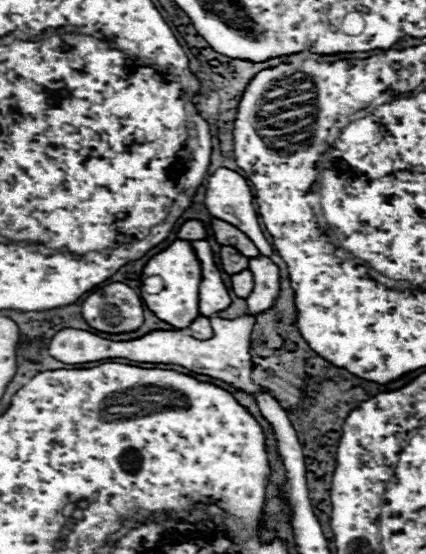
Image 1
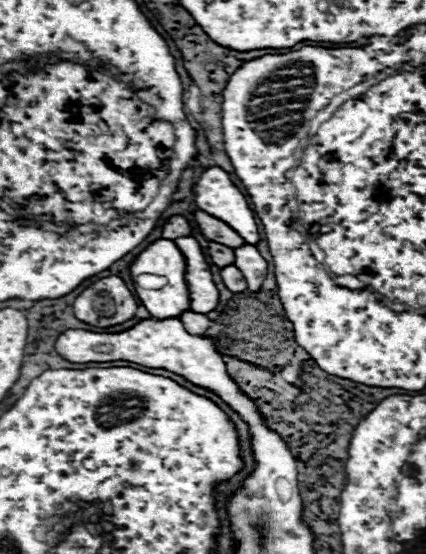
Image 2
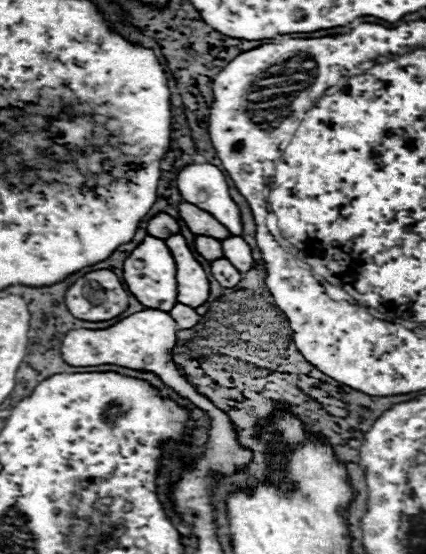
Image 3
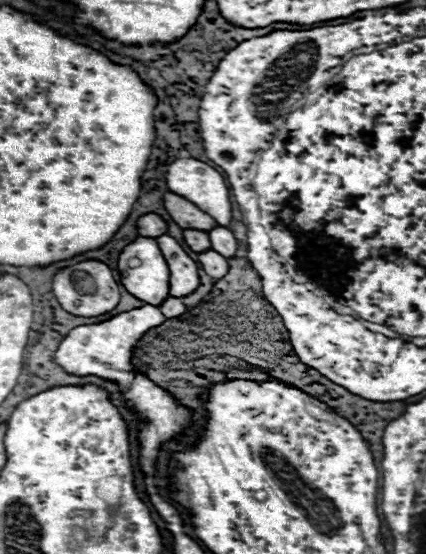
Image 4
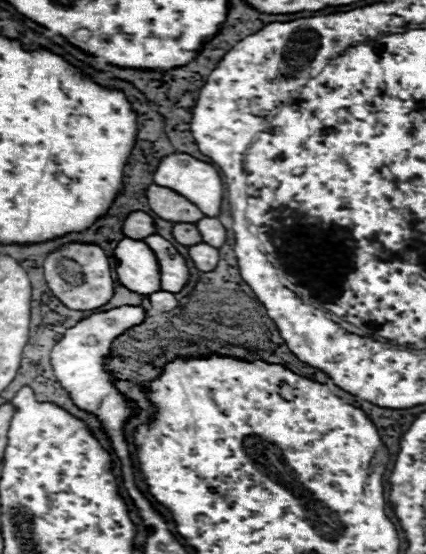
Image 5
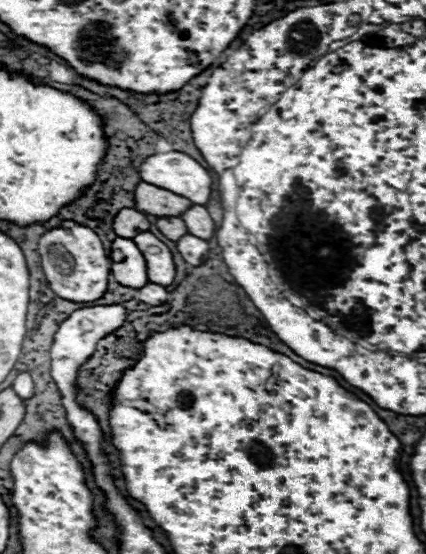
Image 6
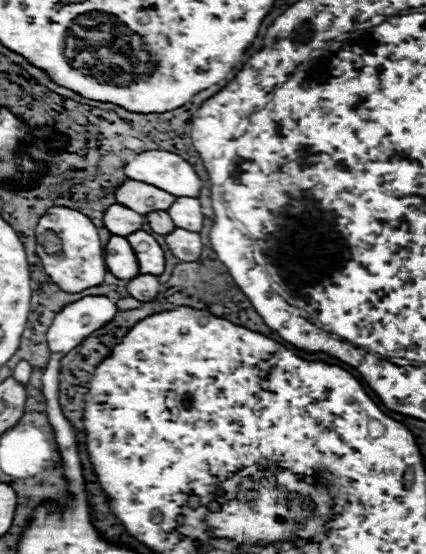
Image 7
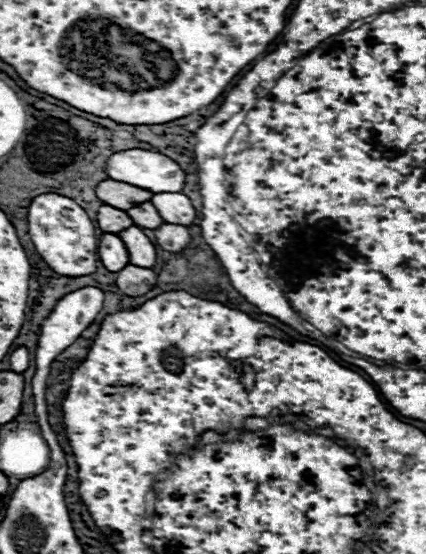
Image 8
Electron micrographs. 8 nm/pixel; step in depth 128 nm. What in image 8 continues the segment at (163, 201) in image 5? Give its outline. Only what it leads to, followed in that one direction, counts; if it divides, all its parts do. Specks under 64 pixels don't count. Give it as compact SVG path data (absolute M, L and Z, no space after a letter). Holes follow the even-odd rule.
M104 180L102 184L98 184L96 192L104 204L120 210L128 210L142 202L150 202L150 198L154 196L152 192L142 190L138 186L128 186L126 182L114 182L114 180Z

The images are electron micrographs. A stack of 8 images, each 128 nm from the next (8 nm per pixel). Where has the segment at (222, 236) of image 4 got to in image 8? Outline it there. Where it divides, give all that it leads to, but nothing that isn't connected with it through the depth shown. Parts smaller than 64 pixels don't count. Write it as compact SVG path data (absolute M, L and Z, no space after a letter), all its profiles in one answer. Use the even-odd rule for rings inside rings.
M160 192L152 198L152 202L158 208L158 214L162 214L162 220L168 224L190 226L196 220L196 208L190 198L180 192Z

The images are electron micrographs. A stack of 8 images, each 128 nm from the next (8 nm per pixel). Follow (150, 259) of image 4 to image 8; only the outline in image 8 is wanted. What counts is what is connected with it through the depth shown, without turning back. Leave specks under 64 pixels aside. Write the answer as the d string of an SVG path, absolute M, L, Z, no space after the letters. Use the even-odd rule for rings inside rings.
M104 234L100 238L98 254L100 254L102 264L110 272L120 272L130 262L130 254L126 252L126 244L116 234Z

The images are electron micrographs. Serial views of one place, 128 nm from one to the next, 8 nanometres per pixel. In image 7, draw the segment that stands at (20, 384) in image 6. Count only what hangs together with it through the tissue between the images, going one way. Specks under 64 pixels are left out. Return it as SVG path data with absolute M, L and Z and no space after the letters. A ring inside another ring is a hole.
M20 362L16 368L14 368L14 380L18 380L20 384L28 384L30 380L30 374L32 374L32 366L28 362Z

